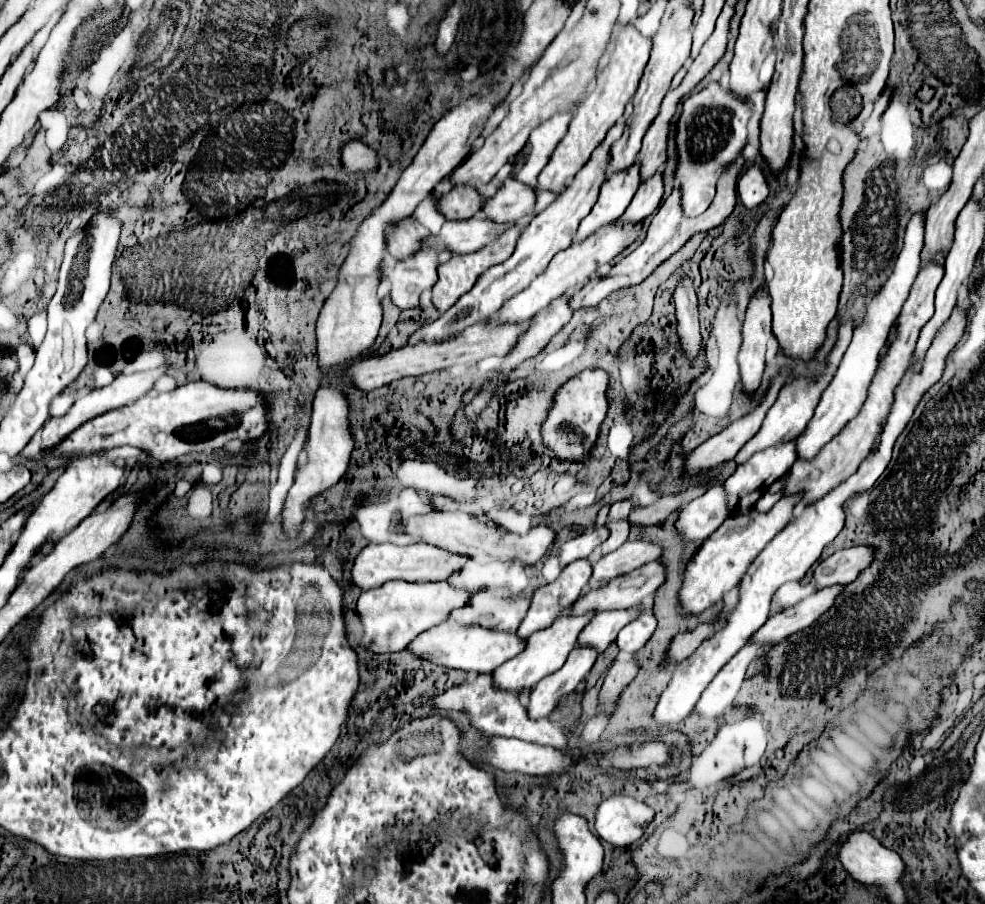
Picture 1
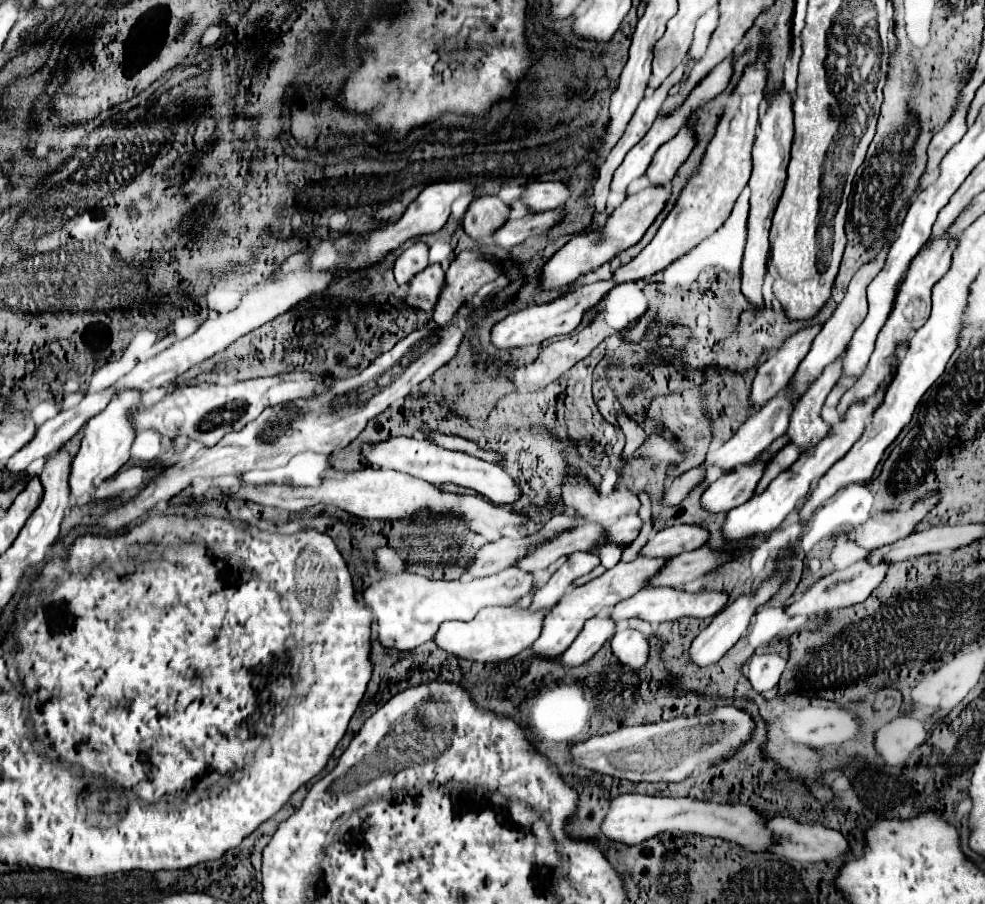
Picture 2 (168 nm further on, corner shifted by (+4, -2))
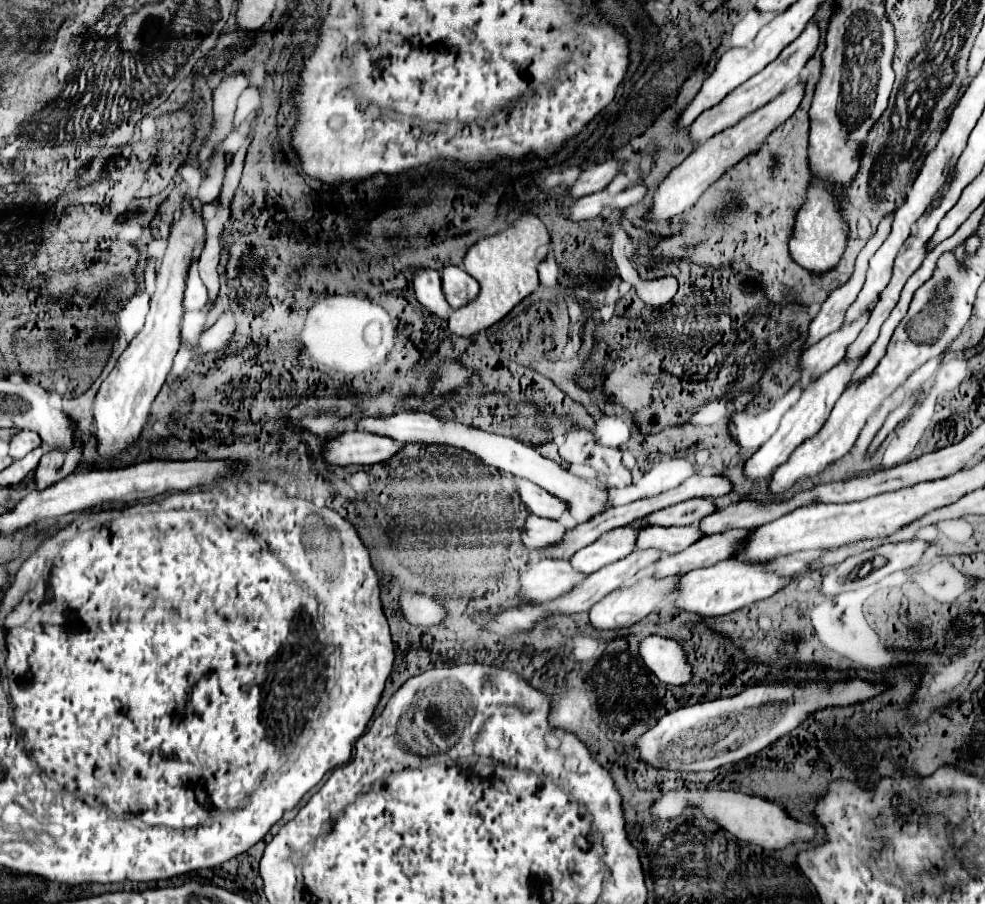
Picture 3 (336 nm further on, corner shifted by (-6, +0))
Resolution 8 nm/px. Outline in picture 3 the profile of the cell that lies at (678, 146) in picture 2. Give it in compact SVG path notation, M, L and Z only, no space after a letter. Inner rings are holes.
M811 21L811 23L807 23L805 31L803 31L793 43L789 43L789 45L779 53L779 57L777 57L775 61L771 61L763 71L755 73L751 79L747 79L743 85L739 85L739 89L731 91L719 105L715 105L715 107L703 111L703 113L691 123L691 127L689 127L689 141L691 141L691 145L699 145L701 141L707 141L707 139L711 139L713 135L725 131L727 127L739 123L747 113L751 113L751 111L755 111L755 109L767 105L767 103L769 103L771 99L775 99L785 87L793 85L793 83L797 81L801 69L805 67L807 59L815 53L817 43L819 43L819 29L817 29L817 25Z

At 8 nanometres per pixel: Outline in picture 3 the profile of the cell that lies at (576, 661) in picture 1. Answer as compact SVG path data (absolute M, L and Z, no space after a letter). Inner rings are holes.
M645 575L633 587L629 587L625 591L609 593L599 603L595 603L589 611L593 627L601 633L601 631L611 631L611 629L625 629L625 627L639 623L641 619L645 619L655 609L655 605L659 601L663 601L665 597L671 595L671 585L675 585L675 581L679 581L679 577L667 577L667 581L655 581L651 575Z

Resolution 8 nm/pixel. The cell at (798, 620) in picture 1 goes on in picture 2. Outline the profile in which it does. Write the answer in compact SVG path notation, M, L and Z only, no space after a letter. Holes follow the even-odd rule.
M865 557L859 559L857 563L849 565L843 571L835 571L827 577L821 577L813 587L809 587L793 605L789 605L787 613L789 615L809 615L809 613L827 613L833 609L841 609L841 607L849 607L855 603L865 601L871 591L883 581L885 573L889 569L889 561L879 561L877 565L871 565Z

